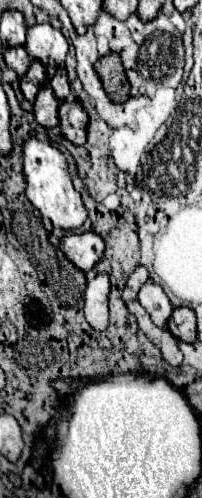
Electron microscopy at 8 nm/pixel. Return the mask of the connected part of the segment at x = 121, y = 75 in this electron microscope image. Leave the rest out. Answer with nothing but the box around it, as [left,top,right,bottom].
[95,52,129,100]

